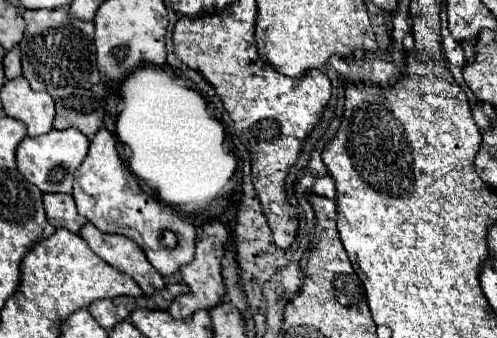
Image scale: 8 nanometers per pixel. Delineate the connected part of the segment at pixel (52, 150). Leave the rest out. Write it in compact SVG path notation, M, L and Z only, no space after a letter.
M50 130L48 134L42 134L38 138L26 136L20 146L16 148L16 162L18 170L26 176L28 182L38 186L42 192L72 192L72 180L76 166L82 164L82 160L88 154L88 138L76 130Z

